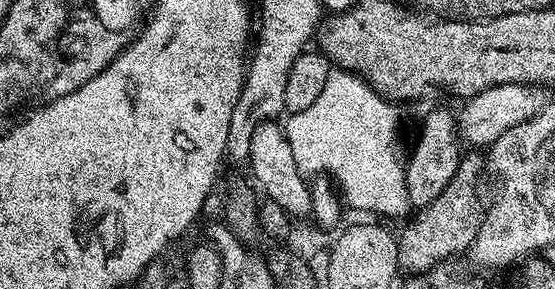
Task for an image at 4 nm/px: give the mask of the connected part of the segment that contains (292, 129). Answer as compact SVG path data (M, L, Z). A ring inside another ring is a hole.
M345 70L331 71L327 84L316 102L308 106L308 110L289 113L288 121L284 124L288 143L292 146L293 157L299 170L307 177L314 178L319 174L336 181L340 196L347 205L359 208L362 212L375 212L375 217L411 215L412 205L406 185L406 165L404 152L398 149L398 108L393 100L387 100L377 90L363 80L356 72Z

